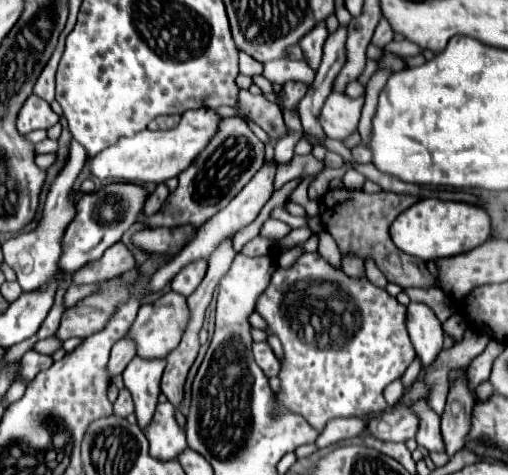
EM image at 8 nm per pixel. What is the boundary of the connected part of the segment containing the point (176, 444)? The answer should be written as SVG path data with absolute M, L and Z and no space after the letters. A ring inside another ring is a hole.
M157 403L155 415L147 429L143 429L149 441L149 453L155 459L175 459L185 447L185 431L175 421L175 407L171 403Z

